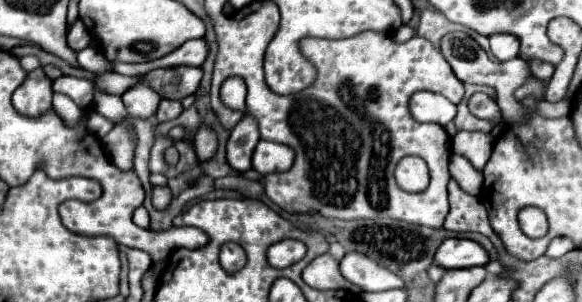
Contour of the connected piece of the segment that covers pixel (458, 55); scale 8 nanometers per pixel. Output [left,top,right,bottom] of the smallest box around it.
[441,31,531,123]

